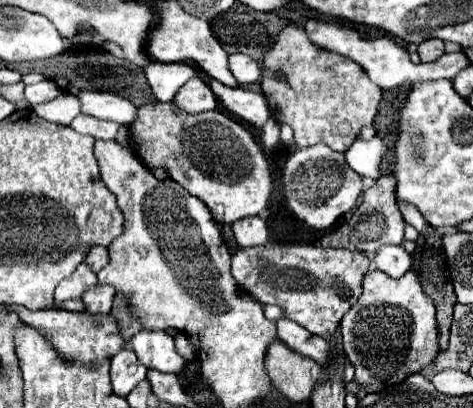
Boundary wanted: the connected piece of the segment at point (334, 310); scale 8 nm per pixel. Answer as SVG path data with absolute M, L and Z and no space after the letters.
M269 243L255 249L239 249L231 259L235 281L257 301L279 305L285 317L315 335L333 335L343 315L357 303L369 259L361 251L323 249L313 245Z

